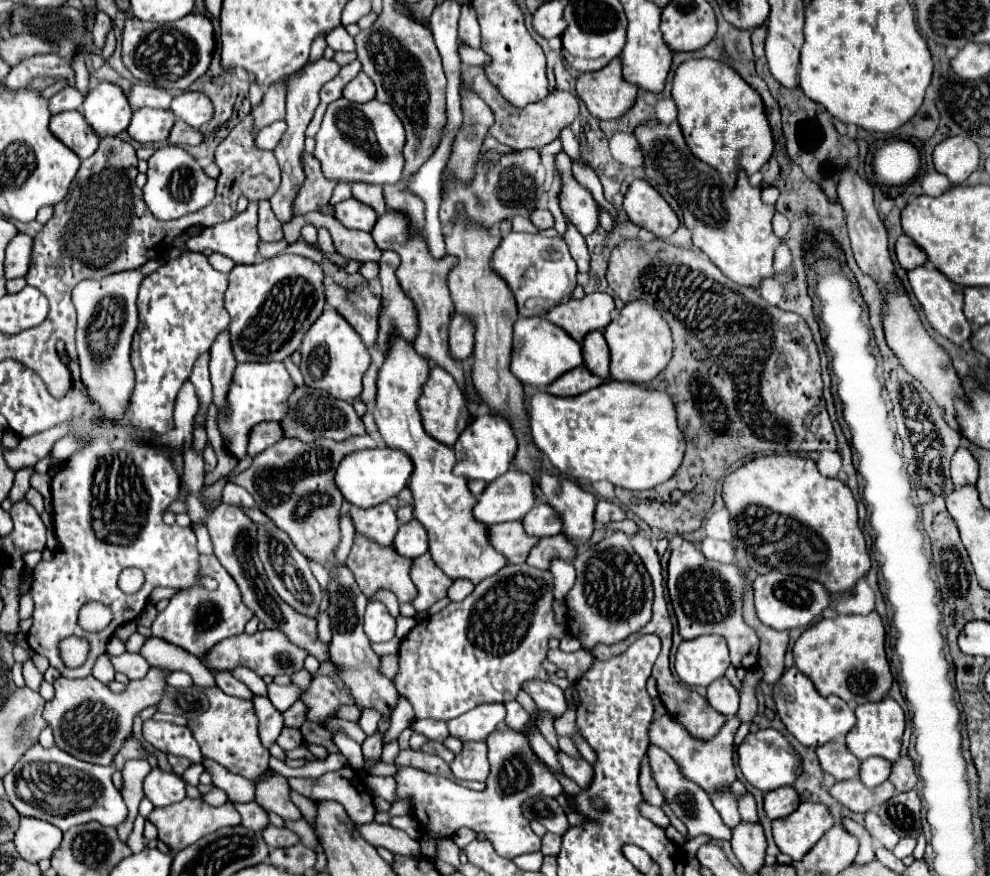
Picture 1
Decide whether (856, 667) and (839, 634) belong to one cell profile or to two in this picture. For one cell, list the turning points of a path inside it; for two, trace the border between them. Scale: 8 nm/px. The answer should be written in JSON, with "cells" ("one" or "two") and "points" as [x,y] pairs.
{"cells":"one","points":[[850,651]]}

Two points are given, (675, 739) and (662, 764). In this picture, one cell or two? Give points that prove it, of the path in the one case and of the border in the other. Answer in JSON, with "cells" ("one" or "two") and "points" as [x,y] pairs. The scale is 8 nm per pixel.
{"cells":"two","points":[[651,745],[658,746],[658,748],[667,752],[674,759],[678,768],[680,768],[682,776],[686,780],[698,784],[708,794]]}

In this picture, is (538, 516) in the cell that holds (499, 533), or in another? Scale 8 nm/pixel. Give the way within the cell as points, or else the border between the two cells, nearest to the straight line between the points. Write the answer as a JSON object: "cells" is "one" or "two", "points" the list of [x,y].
{"cells":"two","points":[[521,521],[521,523],[524,525],[525,533],[528,533],[530,536],[537,536],[537,539],[539,539]]}

